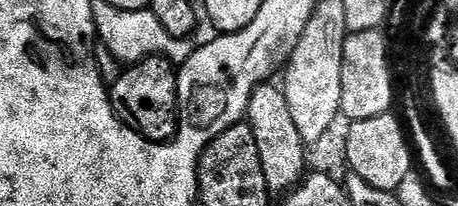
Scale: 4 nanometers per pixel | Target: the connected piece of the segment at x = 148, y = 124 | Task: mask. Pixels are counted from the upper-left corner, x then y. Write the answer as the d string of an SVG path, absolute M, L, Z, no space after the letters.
M153 55L128 65L116 82L110 83L109 93L115 114L130 130L136 130L151 142L170 142L179 130L179 71L176 63Z

